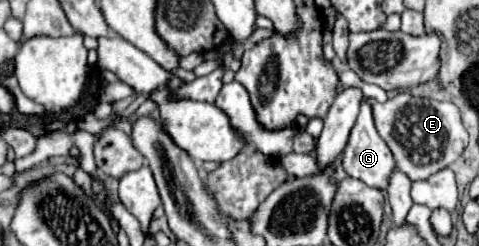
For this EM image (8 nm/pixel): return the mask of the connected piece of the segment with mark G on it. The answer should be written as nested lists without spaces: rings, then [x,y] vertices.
[[[365,101],[361,105],[361,113],[359,119],[355,123],[355,127],[351,129],[347,147],[343,151],[343,169],[349,177],[353,179],[361,179],[363,183],[367,183],[369,187],[377,187],[377,189],[385,189],[387,187],[387,175],[391,175],[391,171],[395,169],[395,159],[389,151],[389,147],[385,145],[385,141],[381,139],[381,135],[377,133],[375,125],[373,125],[373,115],[371,115],[371,105]]]

